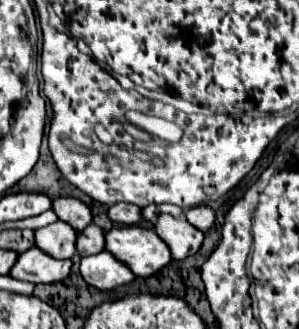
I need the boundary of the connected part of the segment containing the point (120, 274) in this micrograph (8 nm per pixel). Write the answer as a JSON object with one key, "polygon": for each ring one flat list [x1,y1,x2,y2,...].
{"polygon":[[108,251,82,257,80,273,88,285,92,285,100,291,114,289,114,287,130,283,134,279,134,273,130,271,130,267,126,267,120,259,116,259]]}

